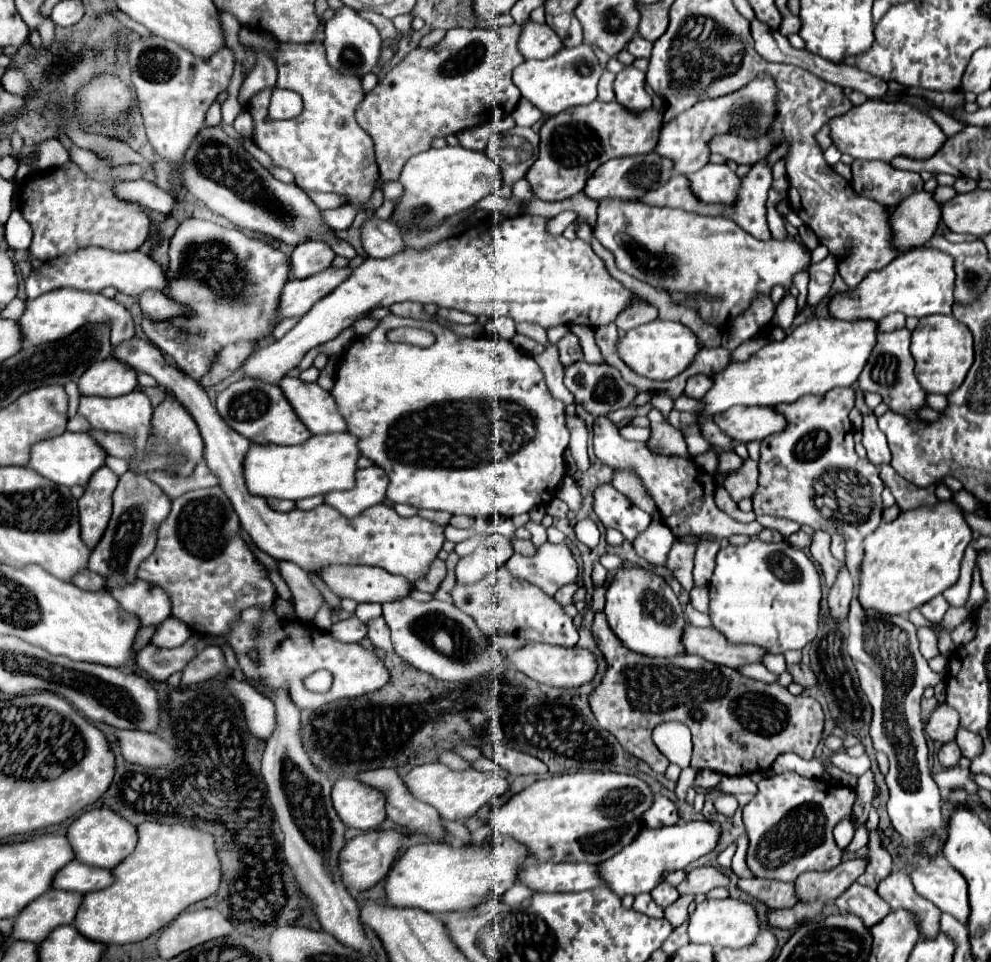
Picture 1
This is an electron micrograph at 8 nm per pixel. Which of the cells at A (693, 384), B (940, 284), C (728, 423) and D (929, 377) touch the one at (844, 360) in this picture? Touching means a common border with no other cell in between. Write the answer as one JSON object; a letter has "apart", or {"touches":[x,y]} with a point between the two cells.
{"A":{"touches":[709,388]},"B":{"touches":[854,319]},"C":{"touches":[741,405]},"D":"apart"}

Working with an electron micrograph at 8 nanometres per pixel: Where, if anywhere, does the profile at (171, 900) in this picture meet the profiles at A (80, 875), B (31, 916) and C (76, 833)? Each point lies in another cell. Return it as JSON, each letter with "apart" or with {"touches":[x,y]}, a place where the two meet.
{"A":{"touches":[102,888]},"B":{"touches":[78,909]},"C":{"touches":[131,852]}}

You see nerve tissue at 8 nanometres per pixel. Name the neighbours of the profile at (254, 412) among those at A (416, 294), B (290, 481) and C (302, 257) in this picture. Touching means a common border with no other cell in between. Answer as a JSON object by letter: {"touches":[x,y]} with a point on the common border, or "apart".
{"A":{"touches":[261,380]},"B":{"touches":[282,444]},"C":"apart"}

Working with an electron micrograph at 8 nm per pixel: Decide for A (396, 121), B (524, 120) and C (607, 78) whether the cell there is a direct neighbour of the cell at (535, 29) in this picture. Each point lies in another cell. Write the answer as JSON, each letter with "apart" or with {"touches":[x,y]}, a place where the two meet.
{"A":{"touches":[516,43]},"B":"apart","C":"apart"}

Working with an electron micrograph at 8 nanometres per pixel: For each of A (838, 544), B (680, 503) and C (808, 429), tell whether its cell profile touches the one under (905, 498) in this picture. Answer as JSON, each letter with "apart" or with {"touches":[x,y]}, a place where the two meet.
{"A":"apart","B":"apart","C":{"touches":[880,477]}}

